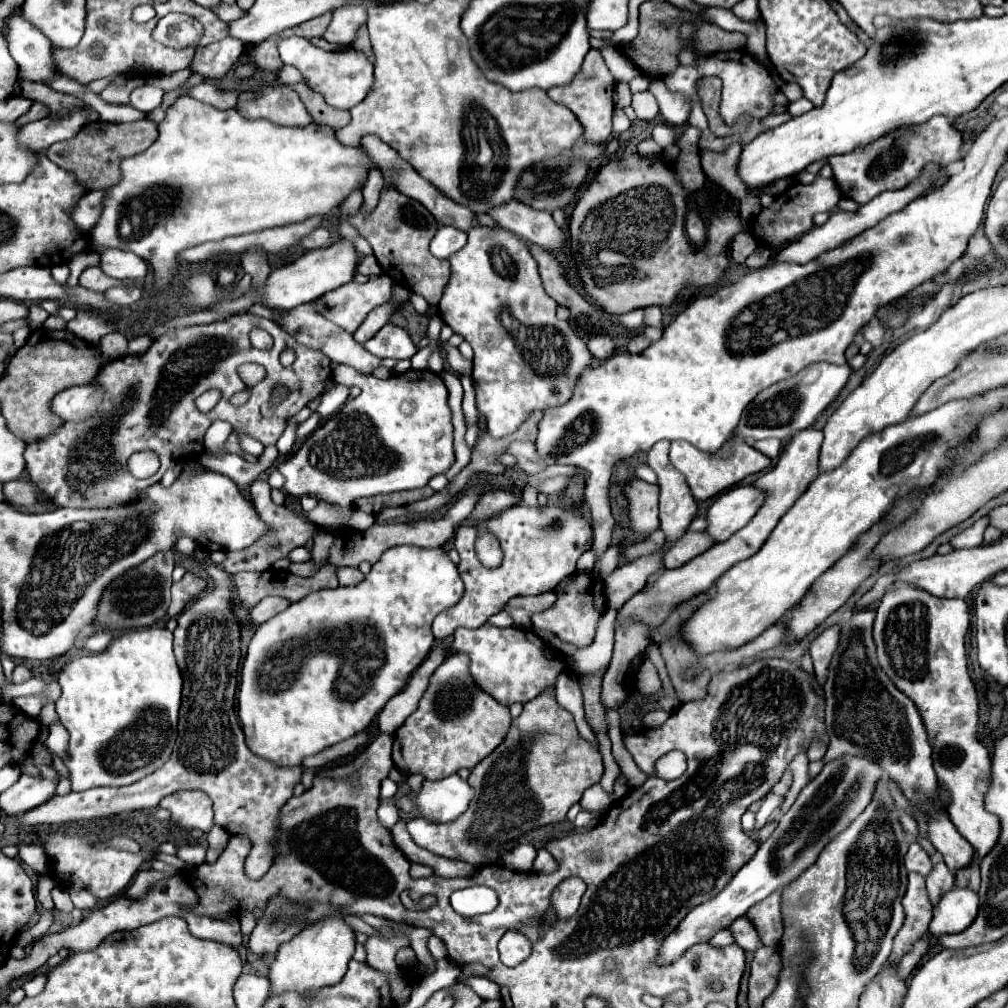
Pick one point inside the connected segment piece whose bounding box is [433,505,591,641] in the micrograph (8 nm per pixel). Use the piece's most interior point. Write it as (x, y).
(540, 548)

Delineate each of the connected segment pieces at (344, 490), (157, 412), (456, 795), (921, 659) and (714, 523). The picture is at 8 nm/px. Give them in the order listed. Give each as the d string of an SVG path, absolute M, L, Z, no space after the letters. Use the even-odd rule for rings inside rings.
M339 365L333 370L333 377L337 383L360 387L361 393L359 397L347 401L345 407L327 419L317 431L313 431L295 455L277 463L279 473L285 477L283 491L287 495L315 495L319 501L351 509L351 503L359 497L425 487L431 477L445 473L455 463L451 409L447 405L447 387L439 375L409 369L383 381L373 375L359 375L359 371L351 366Z
M241 313L241 315L233 315L225 321L217 321L211 325L191 325L191 327L181 327L181 329L171 329L163 335L159 335L153 345L139 357L121 357L115 361L109 361L101 367L95 383L99 387L105 389L105 397L103 403L99 407L99 415L87 421L79 421L79 423L71 423L67 421L55 435L51 435L49 439L41 439L37 443L27 445L25 451L25 461L27 461L27 473L29 479L39 487L39 491L43 491L43 495L47 499L51 499L55 505L59 507L111 507L111 505L123 505L127 501L131 501L139 491L143 491L143 487L149 487L157 481L161 481L168 463L181 459L197 459L203 453L203 437L205 431L209 429L209 425L213 421L226 421L233 425L235 431L251 435L255 439L259 439L263 445L275 445L277 439L281 437L281 433L287 427L287 419L291 419L293 415L297 415L311 399L323 395L323 387L325 381L331 377L331 361L319 353L319 351L311 351L309 347L299 347L299 343L295 343L295 339L291 339L291 335L287 335L275 321L251 315L251 313ZM251 329L265 329L271 337L273 337L273 347L271 349L255 349L249 343L249 333ZM291 347L295 351L295 363L291 367L283 367L279 363L279 355L283 353L283 349ZM241 363L259 363L267 369L267 377L253 385L249 389L249 401L245 405L231 405L229 399L233 393L237 391L245 391L247 385L241 381L241 377L237 375L237 367ZM195 369L195 393L185 393L189 383L191 383L191 375ZM275 385L287 385L289 387L289 397L285 401L281 401L279 407L271 407L269 399L271 399L271 391ZM207 389L217 389L223 393L223 399L219 401L219 405L209 411L209 413L201 413L195 407L195 399L207 391ZM143 449L151 449L153 453L157 453L161 467L159 471L149 477L149 479L135 479L129 469L127 469L127 459Z
M457 773L449 775L445 779L439 779L439 781L425 781L419 793L411 793L411 799L419 811L417 815L411 815L411 817L425 817L427 821L433 821L433 823L455 821L459 815L463 815L467 811L473 795L475 795L473 787L467 781L463 781Z
M895 581L889 591L883 595L877 607L877 619L873 627L873 637L877 645L877 655L881 667L891 675L891 681L913 699L923 715L929 739L933 745L933 767L939 783L951 793L951 803L947 813L959 833L977 849L977 855L983 859L999 841L1001 823L999 817L985 811L985 793L991 781L991 757L989 751L977 741L977 693L975 685L967 673L967 655L965 655L965 635L969 629L969 611L963 599L935 597L911 583Z
M735 485L709 507L707 511L707 533L715 541L727 541L733 533L737 533L763 505L763 491L753 485Z

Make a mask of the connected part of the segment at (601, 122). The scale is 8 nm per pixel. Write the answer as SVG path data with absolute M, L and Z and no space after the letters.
M591 49L585 55L583 67L581 71L573 77L573 81L569 85L559 85L559 87L551 87L547 93L553 101L567 105L583 123L583 137L587 143L605 143L607 137L611 135L611 115L613 115L613 89L615 89L615 77L611 75L611 71L607 69L601 53L597 49Z

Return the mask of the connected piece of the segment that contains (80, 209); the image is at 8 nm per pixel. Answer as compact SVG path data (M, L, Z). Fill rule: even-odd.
M89 191L77 203L77 209L73 213L73 221L79 225L81 231L89 231L97 223L99 215L103 211L103 199L105 199L105 195L107 195L107 191Z

